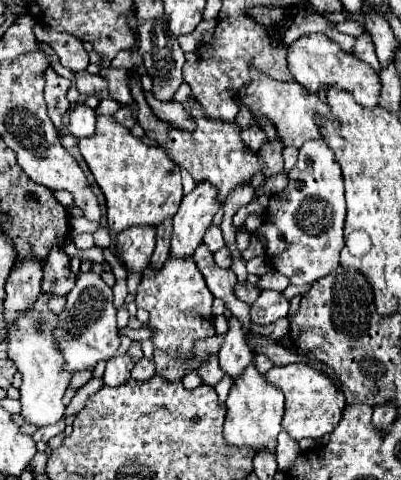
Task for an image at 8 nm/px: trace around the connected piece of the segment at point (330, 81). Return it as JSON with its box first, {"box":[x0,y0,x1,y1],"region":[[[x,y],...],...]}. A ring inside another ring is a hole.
{"box":[288,33,380,109],"region":[[[312,33],[312,35],[300,37],[298,41],[294,41],[288,51],[288,67],[290,67],[290,73],[294,75],[294,79],[298,83],[302,83],[308,91],[312,91],[312,95],[318,95],[320,89],[328,91],[328,89],[336,87],[336,89],[350,91],[354,95],[356,103],[360,103],[366,109],[378,107],[378,99],[380,99],[378,73],[374,73],[366,63],[356,59],[352,53],[342,51],[340,45],[336,41],[332,41],[330,37],[326,37],[324,33]]]}

